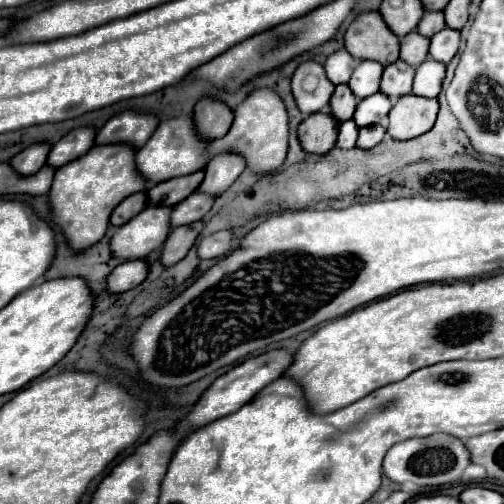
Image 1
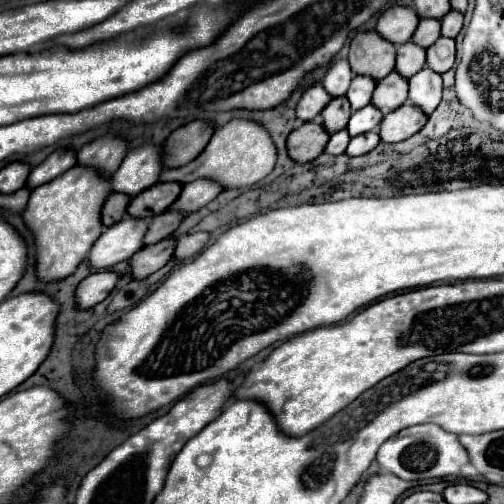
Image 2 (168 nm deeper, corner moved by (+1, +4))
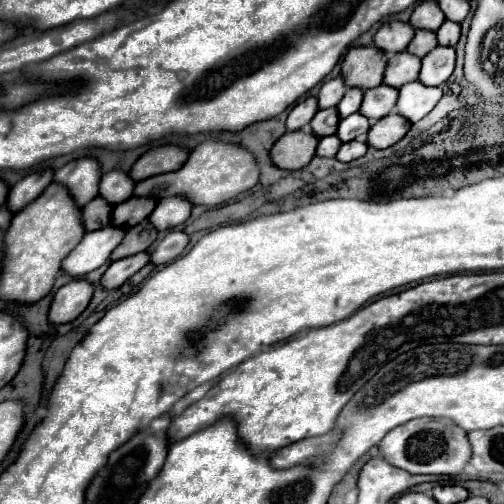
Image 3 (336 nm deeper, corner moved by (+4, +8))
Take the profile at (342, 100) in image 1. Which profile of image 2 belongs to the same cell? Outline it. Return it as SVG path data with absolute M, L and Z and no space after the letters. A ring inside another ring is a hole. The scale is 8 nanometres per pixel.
M335 98L331 100L325 110L321 112L323 116L323 128L333 134L333 132L339 132L343 128L347 128L347 120L351 118L351 108L347 104L347 98Z

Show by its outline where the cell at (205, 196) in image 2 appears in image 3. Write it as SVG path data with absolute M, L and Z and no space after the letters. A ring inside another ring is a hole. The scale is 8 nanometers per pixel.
M168 196L164 200L160 200L154 208L154 212L150 214L150 222L162 232L162 230L170 230L176 228L180 224L184 224L190 218L194 204L184 198L184 196Z

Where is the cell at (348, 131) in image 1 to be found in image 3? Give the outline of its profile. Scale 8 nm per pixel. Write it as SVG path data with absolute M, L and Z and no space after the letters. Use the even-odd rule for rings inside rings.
M332 134L332 136L324 136L324 138L320 138L320 142L318 142L318 150L316 150L316 154L318 154L318 156L332 158L332 156L336 156L340 144L342 144L342 142L340 142L340 138L338 138L336 134Z

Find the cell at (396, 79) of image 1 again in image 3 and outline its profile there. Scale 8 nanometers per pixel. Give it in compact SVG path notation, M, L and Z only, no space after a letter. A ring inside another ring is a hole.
M380 84L376 88L364 90L364 100L362 100L360 112L364 116L368 116L370 122L376 122L382 116L388 116L394 112L396 100L398 100L398 90L388 84Z

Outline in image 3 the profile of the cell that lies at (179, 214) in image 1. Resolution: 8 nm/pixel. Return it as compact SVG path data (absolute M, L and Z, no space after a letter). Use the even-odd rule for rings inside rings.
M144 220L132 228L128 228L122 244L112 252L110 260L120 260L124 256L132 256L138 252L144 252L152 246L152 242L158 238L158 230L150 224L150 220Z

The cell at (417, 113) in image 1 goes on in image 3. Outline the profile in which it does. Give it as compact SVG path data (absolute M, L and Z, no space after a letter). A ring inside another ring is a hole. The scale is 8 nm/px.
M388 114L384 118L380 118L368 132L368 146L374 148L388 148L392 144L396 144L400 138L406 136L406 132L410 130L412 122L406 120L400 114Z

